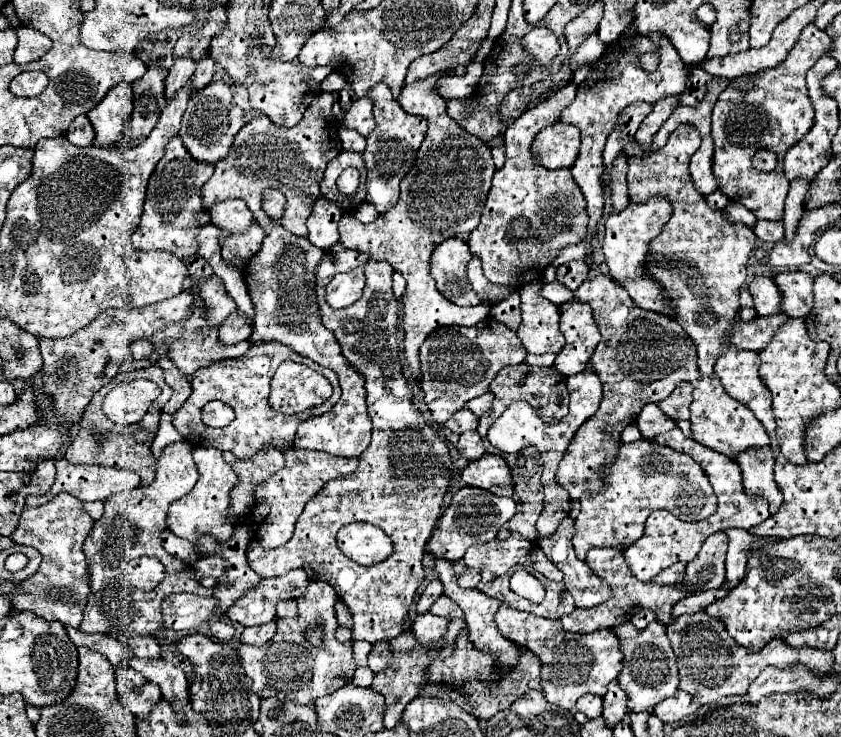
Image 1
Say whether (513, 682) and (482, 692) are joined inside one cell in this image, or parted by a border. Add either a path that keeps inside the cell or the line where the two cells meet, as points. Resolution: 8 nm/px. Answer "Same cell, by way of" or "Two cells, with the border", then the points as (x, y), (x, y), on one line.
Same cell, by way of (492, 696)

